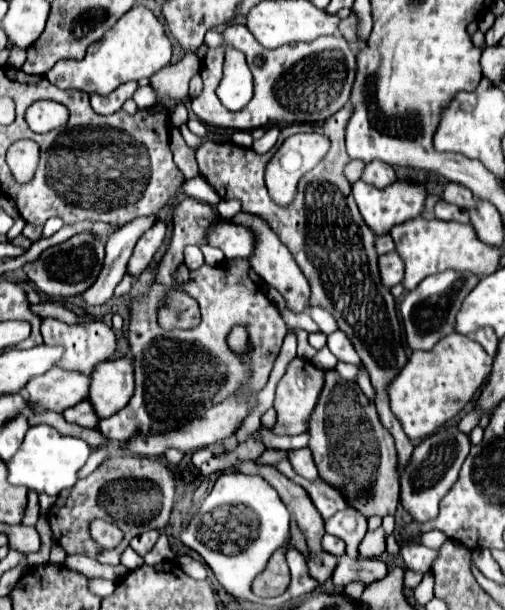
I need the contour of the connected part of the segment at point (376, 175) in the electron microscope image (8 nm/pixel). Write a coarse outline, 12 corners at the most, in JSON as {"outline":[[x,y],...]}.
{"outline":[[370,161],[362,181],[388,187],[396,173],[384,161]]}

